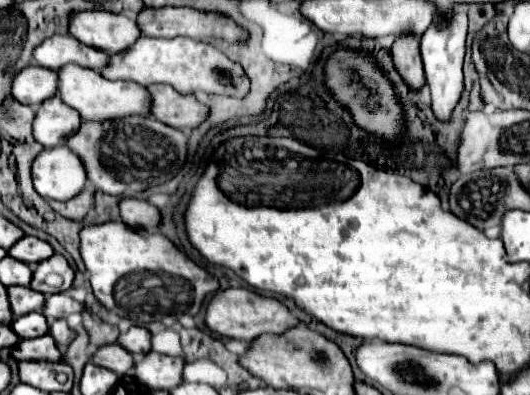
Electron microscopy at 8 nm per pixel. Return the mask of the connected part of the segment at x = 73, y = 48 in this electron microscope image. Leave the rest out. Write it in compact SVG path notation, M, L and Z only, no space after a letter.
M51 36L35 48L33 60L35 64L53 70L61 70L71 62L81 64L85 68L101 70L109 64L109 54L91 46L83 46L73 36Z

